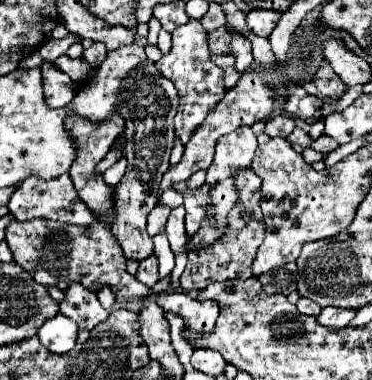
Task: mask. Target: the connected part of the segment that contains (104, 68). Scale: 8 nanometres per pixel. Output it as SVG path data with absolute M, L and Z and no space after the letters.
M129 44L129 46L121 46L113 52L107 54L107 60L99 66L97 70L97 78L93 82L89 82L89 86L83 86L77 96L73 98L73 102L67 106L69 110L77 112L79 116L91 120L91 122L101 122L101 120L107 120L111 116L111 112L117 110L117 90L119 90L119 84L121 80L127 76L127 72L135 66L139 66L141 62L145 62L145 50L143 50L143 44Z

